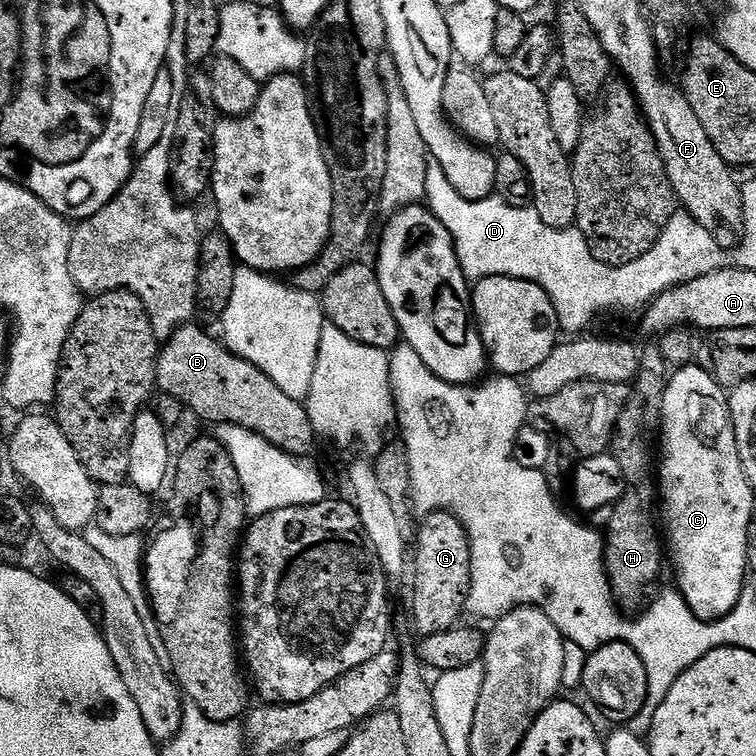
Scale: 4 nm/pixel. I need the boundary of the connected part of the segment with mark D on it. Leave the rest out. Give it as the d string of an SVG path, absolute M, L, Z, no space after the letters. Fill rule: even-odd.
M437 160L428 161L426 186L431 193L426 200L427 207L451 234L469 281L483 280L486 276L513 276L542 286L560 313L561 329L572 332L568 334L583 333L580 331L590 327L599 312L621 308L624 312L643 313L667 288L690 282L718 267L715 254L704 252L704 227L683 210L675 212L658 242L642 258L613 266L594 258L579 228L546 226L535 207L515 208L499 198L467 200L453 194Z

